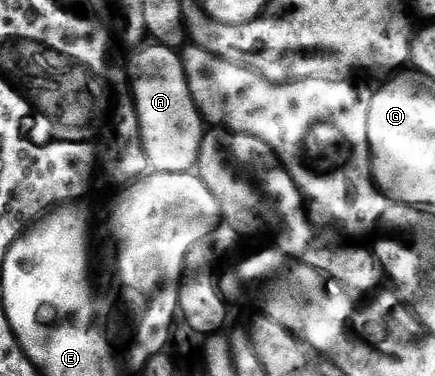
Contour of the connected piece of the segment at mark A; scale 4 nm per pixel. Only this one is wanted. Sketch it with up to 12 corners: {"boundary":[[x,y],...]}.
{"boundary":[[149,45],[132,88],[146,163],[191,173],[206,124],[181,55]]}

